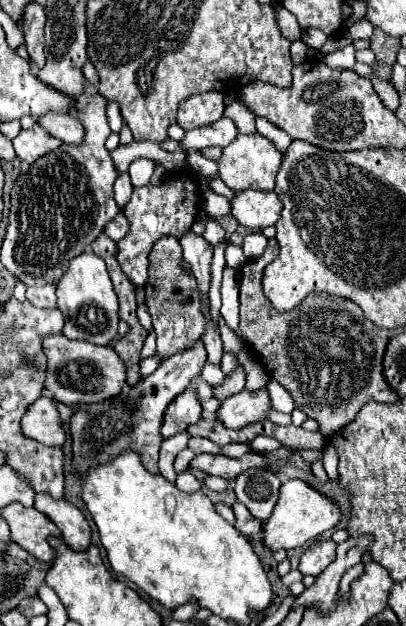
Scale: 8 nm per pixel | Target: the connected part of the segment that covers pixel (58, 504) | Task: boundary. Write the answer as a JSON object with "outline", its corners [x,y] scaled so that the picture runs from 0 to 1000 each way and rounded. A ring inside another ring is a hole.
{"outline":[[[94,788],[84,810],[108,819],[148,848],[153,861],[187,880],[202,880],[222,871],[222,839],[177,804],[158,797],[128,797],[113,788]]]}

